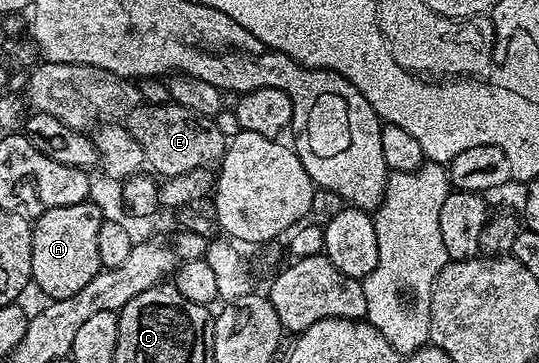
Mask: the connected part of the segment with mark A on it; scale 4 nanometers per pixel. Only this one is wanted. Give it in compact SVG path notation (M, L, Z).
M87 200L64 208L52 208L33 223L30 277L33 285L38 285L47 294L47 299L76 296L76 292L80 292L80 288L84 288L84 284L88 284L88 280L103 269L98 239L103 221L101 208L94 200Z

